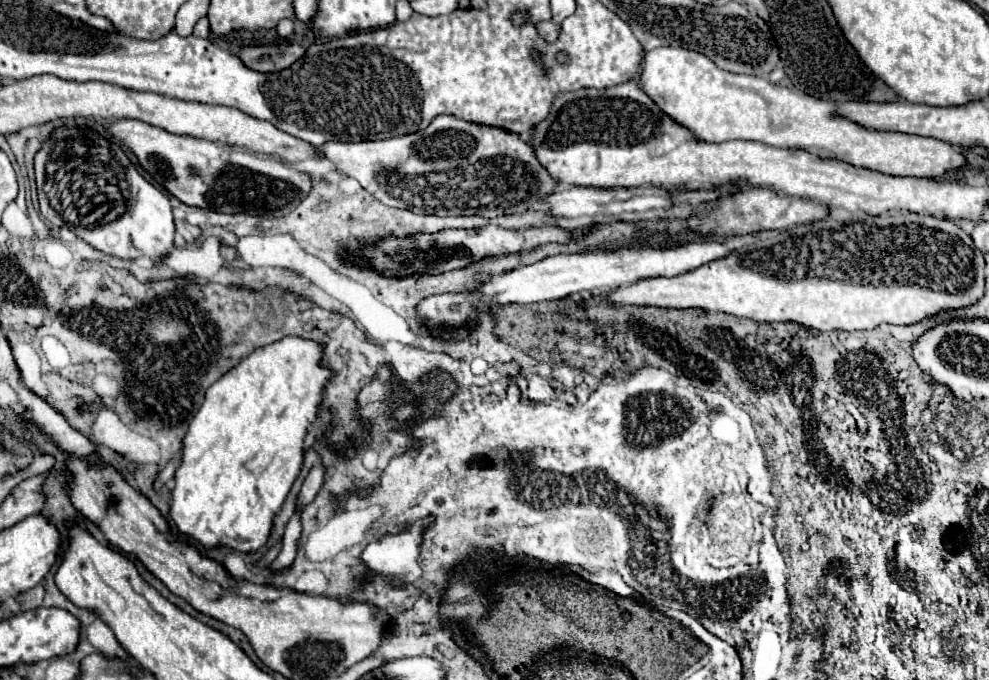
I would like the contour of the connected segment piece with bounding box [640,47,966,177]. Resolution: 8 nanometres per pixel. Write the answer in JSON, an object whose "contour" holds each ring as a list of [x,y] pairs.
{"contour":[[[656,47],[646,53],[642,63],[642,89],[654,99],[654,103],[674,117],[680,125],[694,129],[698,137],[706,137],[706,141],[730,141],[734,137],[742,137],[748,141],[760,141],[772,147],[784,149],[804,149],[818,157],[830,157],[838,161],[846,161],[850,165],[874,169],[880,173],[890,173],[896,177],[940,177],[948,171],[962,169],[966,159],[960,149],[946,145],[944,141],[920,137],[920,135],[906,135],[894,131],[874,131],[866,129],[838,113],[838,103],[832,99],[818,99],[806,93],[796,93],[784,85],[772,85],[768,79],[754,77],[754,75],[740,75],[720,69],[714,61],[706,55],[684,49],[684,47]]]}

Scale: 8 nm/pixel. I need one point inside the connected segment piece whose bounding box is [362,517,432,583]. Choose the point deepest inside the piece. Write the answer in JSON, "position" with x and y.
{"position":[395,555]}

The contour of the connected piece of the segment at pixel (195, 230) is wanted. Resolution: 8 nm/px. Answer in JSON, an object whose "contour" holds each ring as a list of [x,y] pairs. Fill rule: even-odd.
{"contour":[[[175,221],[175,229],[185,241],[196,241],[198,237],[202,237],[202,229],[197,226],[190,225],[186,221]]]}

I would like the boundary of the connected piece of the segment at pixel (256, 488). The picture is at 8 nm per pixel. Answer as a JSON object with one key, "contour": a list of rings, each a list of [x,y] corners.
{"contour":[[[284,337],[282,341],[276,341],[274,345],[266,345],[266,349],[256,349],[250,357],[242,359],[234,369],[230,369],[230,373],[226,373],[214,385],[210,385],[210,389],[206,391],[202,407],[198,409],[198,413],[190,421],[188,431],[182,439],[182,463],[174,473],[170,519],[174,521],[176,529],[182,535],[198,541],[204,549],[226,547],[226,549],[234,549],[234,551],[240,551],[240,553],[256,553],[260,547],[266,545],[266,541],[270,539],[270,533],[272,533],[274,517],[282,509],[284,499],[286,499],[294,479],[300,473],[302,459],[304,459],[302,443],[304,443],[304,437],[306,437],[306,429],[316,419],[316,409],[318,409],[320,399],[322,399],[322,389],[324,389],[326,381],[330,379],[330,371],[320,365],[320,359],[322,359],[322,345],[318,345],[316,341],[306,341],[306,339],[300,339],[300,337]]]}

